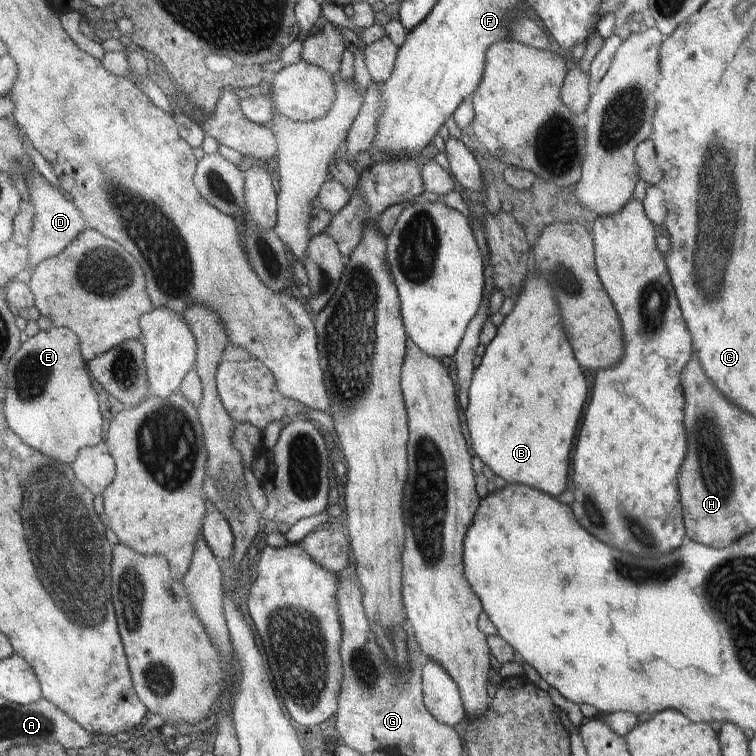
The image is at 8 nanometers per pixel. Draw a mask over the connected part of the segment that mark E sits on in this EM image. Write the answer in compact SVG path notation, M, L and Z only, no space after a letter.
M66 327L40 331L28 338L10 361L7 384L7 422L15 434L52 460L72 467L79 452L103 442L99 396L82 356L78 334Z

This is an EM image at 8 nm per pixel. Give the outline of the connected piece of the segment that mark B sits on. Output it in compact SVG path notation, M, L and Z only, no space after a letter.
M533 268L527 280L529 282L526 282L517 306L499 326L497 337L482 356L483 364L476 368L466 420L475 455L497 476L505 478L509 484L528 485L559 497L569 488L571 450L583 408L587 404L589 386L584 369L577 362L567 334L563 332L561 309L553 298L554 290Z

